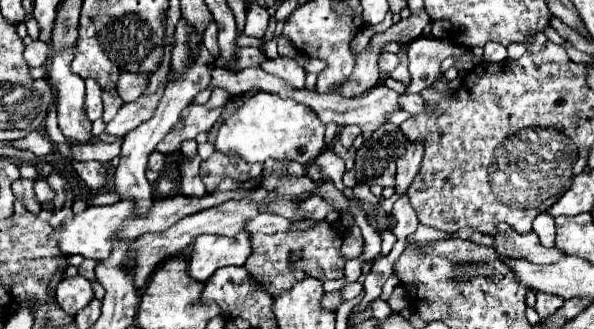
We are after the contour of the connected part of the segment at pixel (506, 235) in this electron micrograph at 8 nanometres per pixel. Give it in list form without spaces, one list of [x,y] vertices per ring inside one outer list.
[[[498,224],[498,234],[494,238],[498,254],[512,260],[526,260],[532,264],[554,264],[564,256],[568,256],[556,246],[544,248],[534,232],[518,234],[506,224]]]

